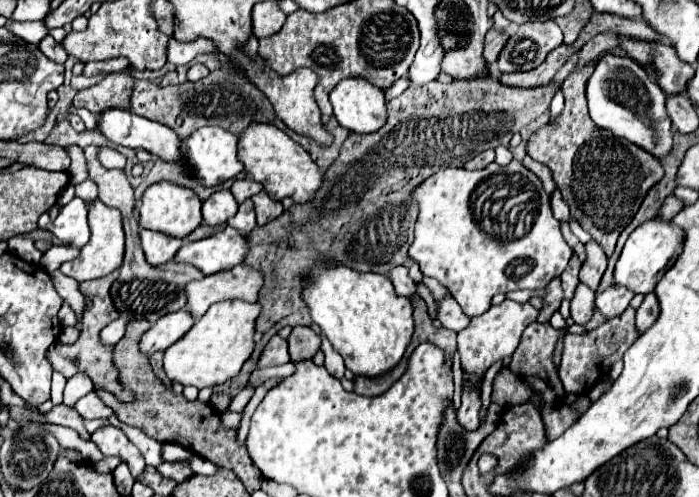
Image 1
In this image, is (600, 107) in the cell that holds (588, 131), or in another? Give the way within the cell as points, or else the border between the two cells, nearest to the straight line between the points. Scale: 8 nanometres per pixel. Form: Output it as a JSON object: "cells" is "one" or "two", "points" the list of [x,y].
{"cells":"two","points":[[595,68],[586,86],[589,115],[597,127],[606,129],[613,133],[615,137],[627,139],[628,141]]}

